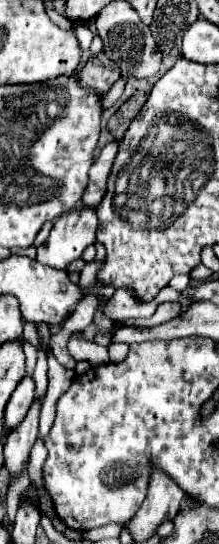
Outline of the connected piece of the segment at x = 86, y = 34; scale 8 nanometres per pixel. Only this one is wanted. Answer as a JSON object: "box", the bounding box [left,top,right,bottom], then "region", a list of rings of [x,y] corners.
{"box":[71,21,93,51],"region":[[[71,21],[71,23],[73,23],[73,27],[75,27],[75,35],[77,35],[77,39],[79,39],[79,47],[81,47],[83,51],[87,51],[89,45],[91,45],[93,33],[91,33],[83,23],[75,23],[75,21]]]}

